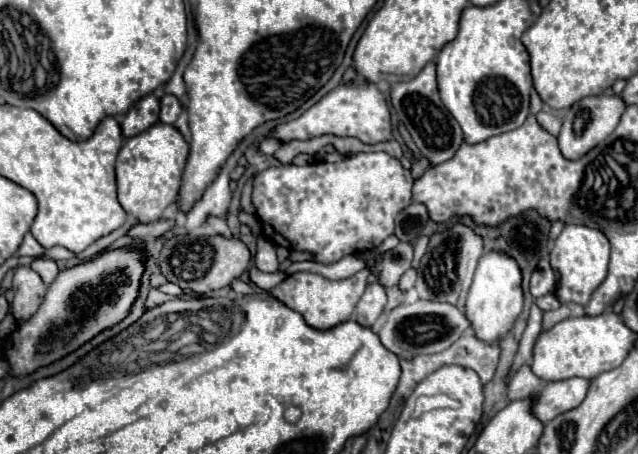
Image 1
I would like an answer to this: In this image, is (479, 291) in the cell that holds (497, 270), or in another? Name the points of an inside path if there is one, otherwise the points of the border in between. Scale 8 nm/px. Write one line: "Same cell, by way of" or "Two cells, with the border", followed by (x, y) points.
Same cell, by way of (491, 290)

